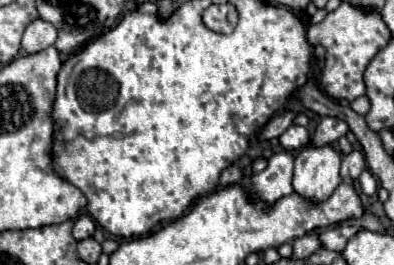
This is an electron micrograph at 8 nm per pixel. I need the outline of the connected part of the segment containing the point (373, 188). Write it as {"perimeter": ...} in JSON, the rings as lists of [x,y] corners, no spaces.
{"perimeter":[[[364,170],[359,177],[362,192],[368,196],[372,196],[377,193],[377,181],[373,179],[373,177],[374,176],[367,170]]]}

